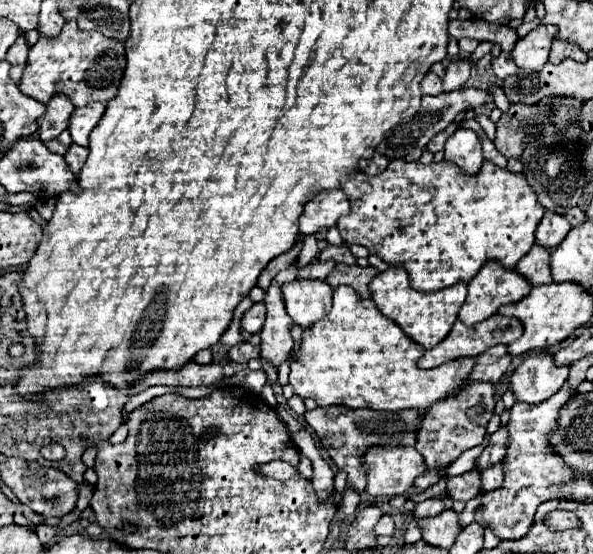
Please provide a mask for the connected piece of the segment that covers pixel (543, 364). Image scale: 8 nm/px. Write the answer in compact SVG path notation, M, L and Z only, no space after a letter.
M535 353L515 369L509 389L521 403L543 403L561 389L567 377L569 367L555 367L551 355Z

